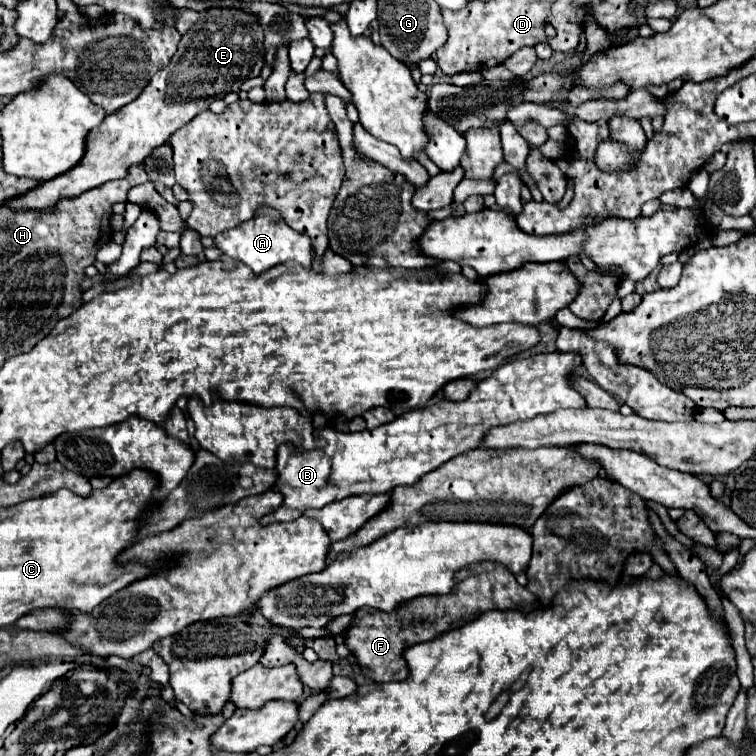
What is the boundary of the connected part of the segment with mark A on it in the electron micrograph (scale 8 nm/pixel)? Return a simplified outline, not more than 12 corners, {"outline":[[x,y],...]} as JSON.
{"outline":[[278,212],[224,230],[214,246],[256,274],[296,260],[312,268],[306,234]]}

